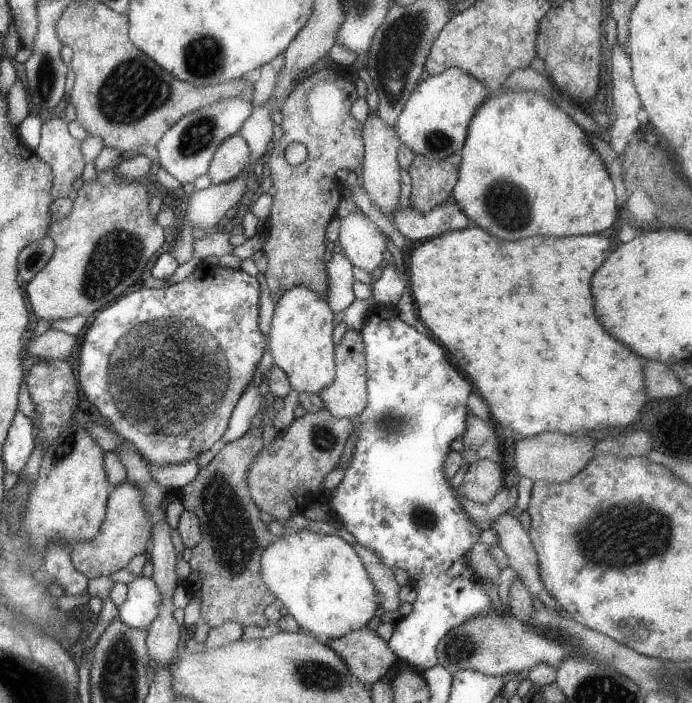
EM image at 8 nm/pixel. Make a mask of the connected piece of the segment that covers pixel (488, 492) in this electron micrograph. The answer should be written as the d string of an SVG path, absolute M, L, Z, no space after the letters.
M479 459L467 468L459 486L459 495L473 502L489 502L503 486L499 463Z

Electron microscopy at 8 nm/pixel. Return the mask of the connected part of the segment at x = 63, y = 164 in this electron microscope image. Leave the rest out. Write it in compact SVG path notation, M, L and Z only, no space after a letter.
M60 118L43 122L34 153L53 173L50 190L52 200L66 197L72 189L72 182L81 175L84 167L80 141L69 135L67 123Z

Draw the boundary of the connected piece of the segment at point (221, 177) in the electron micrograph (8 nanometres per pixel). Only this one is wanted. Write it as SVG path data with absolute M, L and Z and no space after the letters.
M239 134L227 136L213 153L206 174L210 184L233 180L249 162L249 147Z

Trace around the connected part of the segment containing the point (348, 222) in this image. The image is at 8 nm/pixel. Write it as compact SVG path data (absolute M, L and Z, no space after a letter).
M359 209L340 219L340 250L352 266L365 273L370 273L381 264L386 248L385 238L382 230Z

